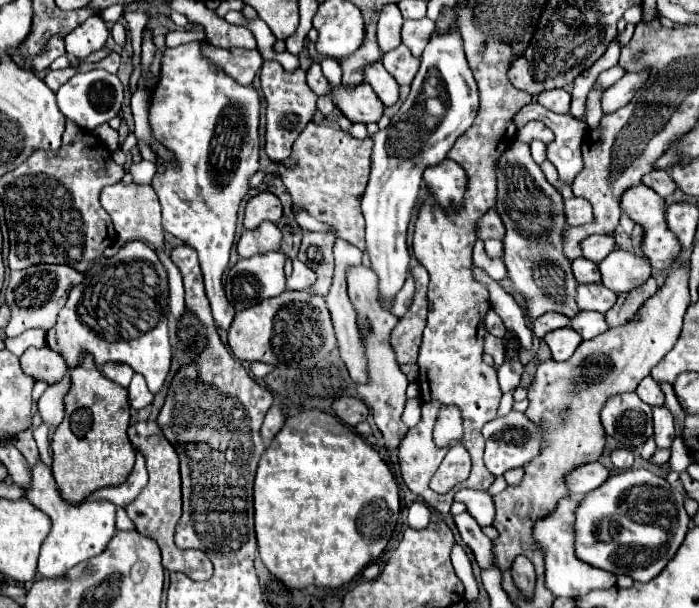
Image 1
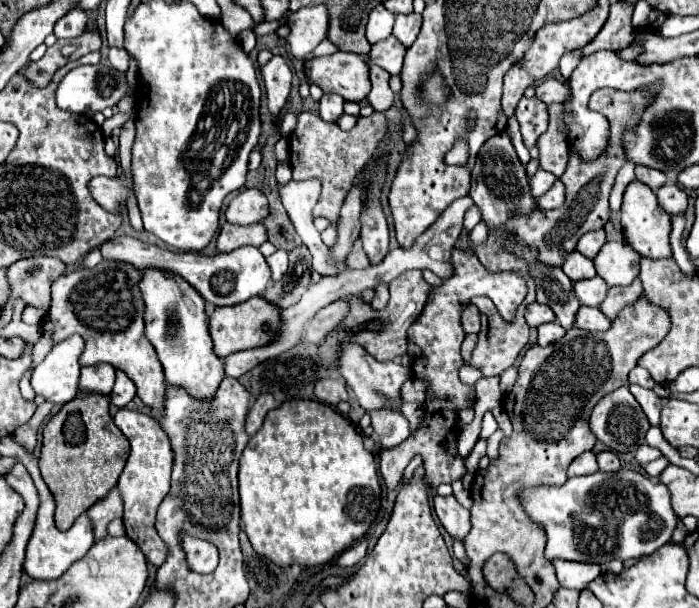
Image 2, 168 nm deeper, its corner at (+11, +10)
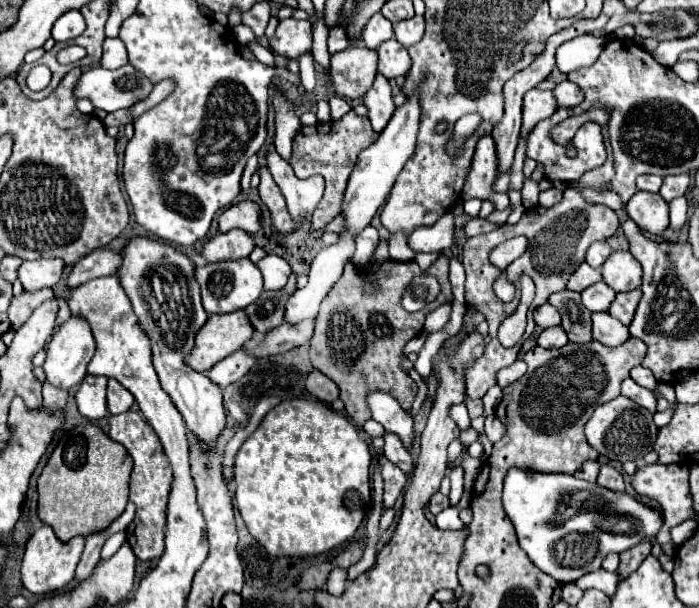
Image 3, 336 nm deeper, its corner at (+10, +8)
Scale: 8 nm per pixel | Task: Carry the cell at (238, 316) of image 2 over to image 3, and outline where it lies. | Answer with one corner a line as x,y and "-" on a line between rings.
245,311
211,315
195,337
195,345
185,363
199,373
209,371
219,359
229,357
253,337
253,327

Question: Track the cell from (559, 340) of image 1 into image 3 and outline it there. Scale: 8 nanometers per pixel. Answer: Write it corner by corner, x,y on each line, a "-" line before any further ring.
557,325
557,327
545,329
545,331
539,335
539,339
537,339
537,343
539,343
541,347
545,347
545,349
557,349
557,347
563,347
567,341
569,341
569,339
567,339
565,331
563,331
559,325

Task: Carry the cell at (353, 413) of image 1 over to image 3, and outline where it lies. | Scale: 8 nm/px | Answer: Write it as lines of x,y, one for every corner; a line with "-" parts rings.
313,369
313,371
307,373
305,389
307,389
315,399
319,399
319,401
323,401
323,403
331,403
331,401
335,401
335,399
339,397
337,385
335,385
329,377
325,377
321,371
317,371
317,369

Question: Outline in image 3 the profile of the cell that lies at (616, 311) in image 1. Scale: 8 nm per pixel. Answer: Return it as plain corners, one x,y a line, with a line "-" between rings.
633,289
629,293
617,293
609,313
619,319
623,325
629,325
633,321
633,315
635,315
635,309
639,305
639,299
641,299
641,289

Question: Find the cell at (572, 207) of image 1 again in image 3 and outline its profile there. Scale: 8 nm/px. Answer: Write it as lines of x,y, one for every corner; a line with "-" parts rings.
551,187
551,189
547,189
547,191
543,191
539,195
539,205
541,207
553,207
559,199
561,199
561,191
555,189
555,187

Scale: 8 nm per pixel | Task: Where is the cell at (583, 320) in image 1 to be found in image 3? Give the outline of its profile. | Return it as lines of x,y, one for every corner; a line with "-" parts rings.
593,313
593,337
595,341
601,341
607,347
617,347
625,343
631,337
631,333
609,313

